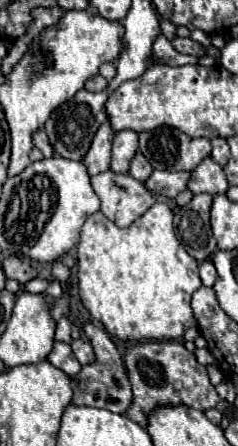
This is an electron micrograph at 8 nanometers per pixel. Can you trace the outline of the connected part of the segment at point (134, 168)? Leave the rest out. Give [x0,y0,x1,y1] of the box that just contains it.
[129,151,153,183]

